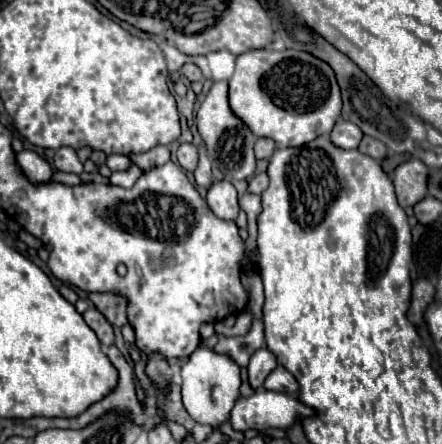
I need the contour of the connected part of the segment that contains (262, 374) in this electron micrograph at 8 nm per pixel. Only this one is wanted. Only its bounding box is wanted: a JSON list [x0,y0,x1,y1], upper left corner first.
[248,349,278,389]

